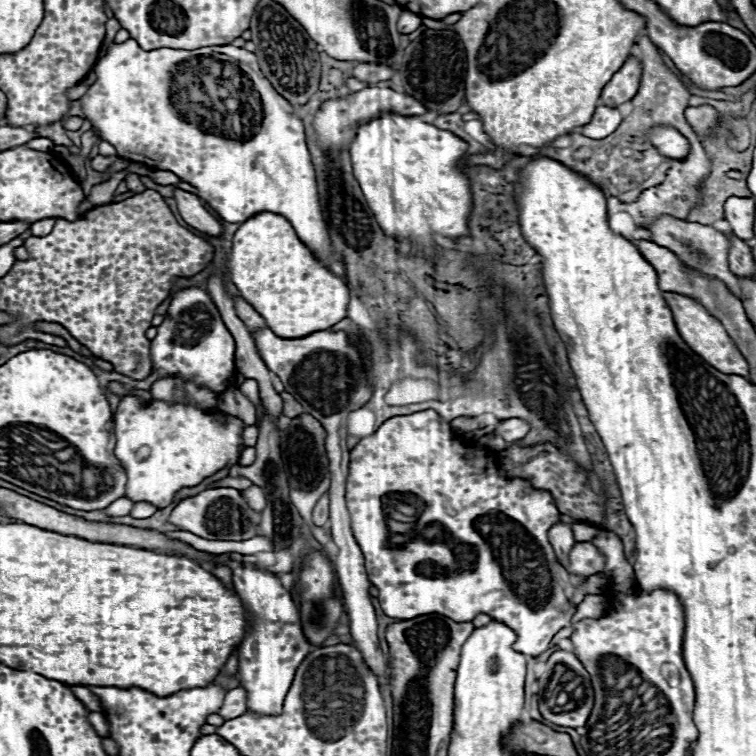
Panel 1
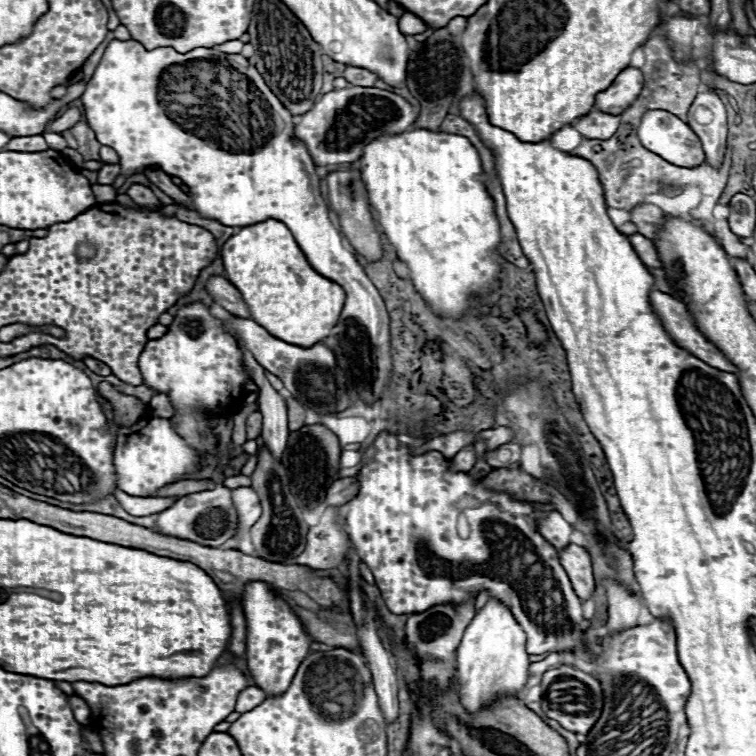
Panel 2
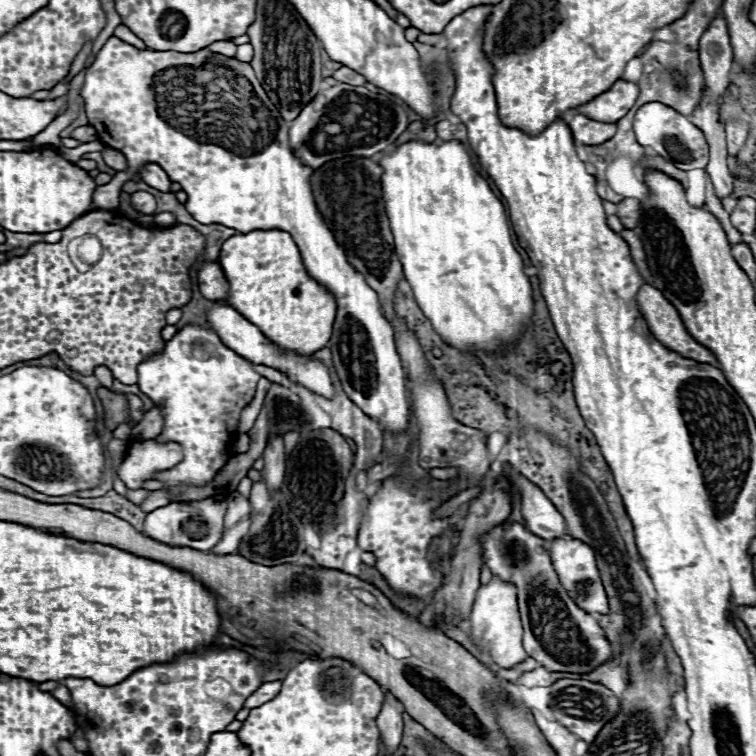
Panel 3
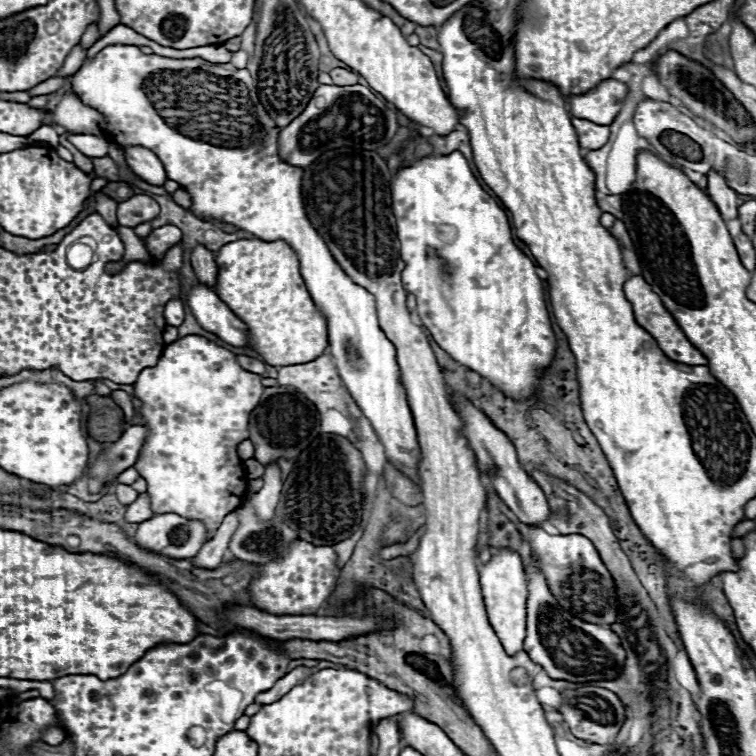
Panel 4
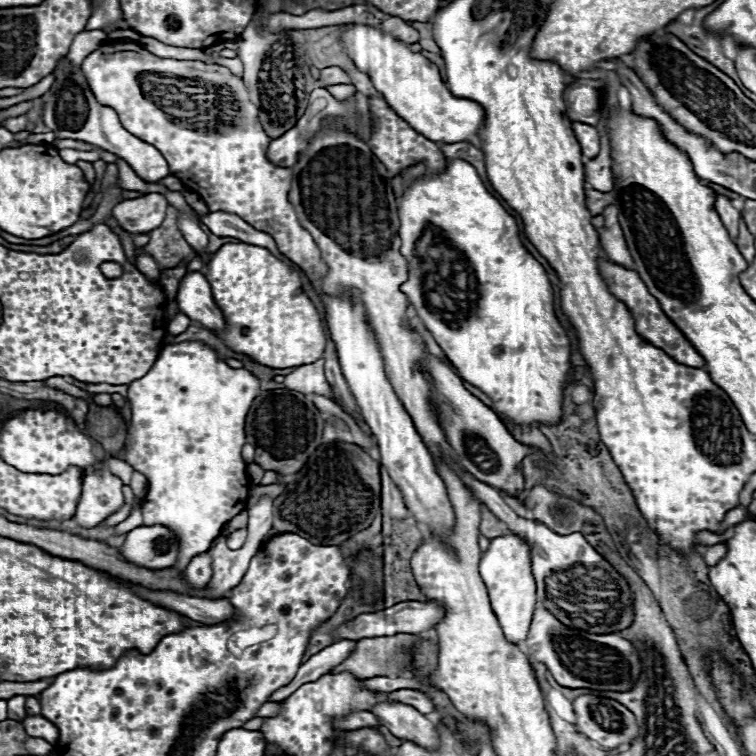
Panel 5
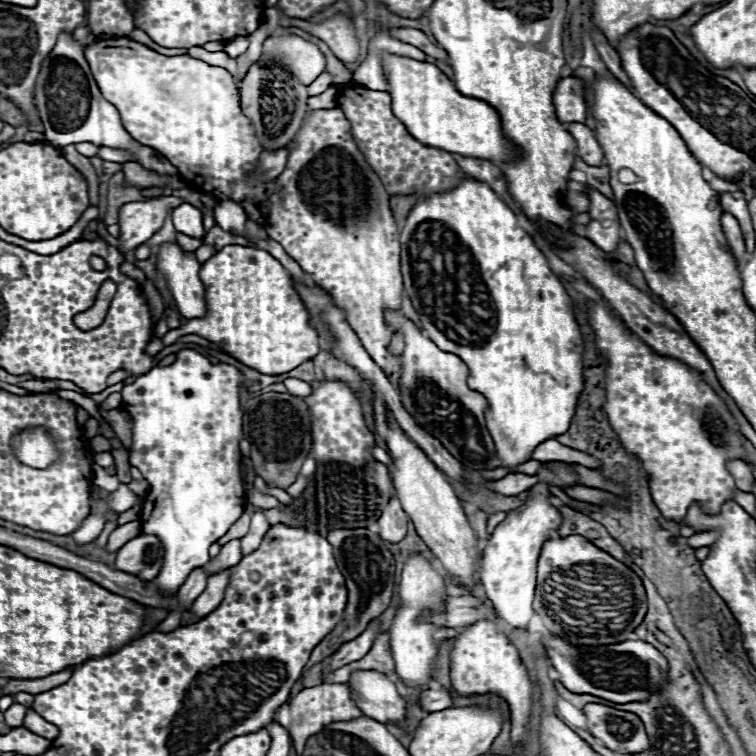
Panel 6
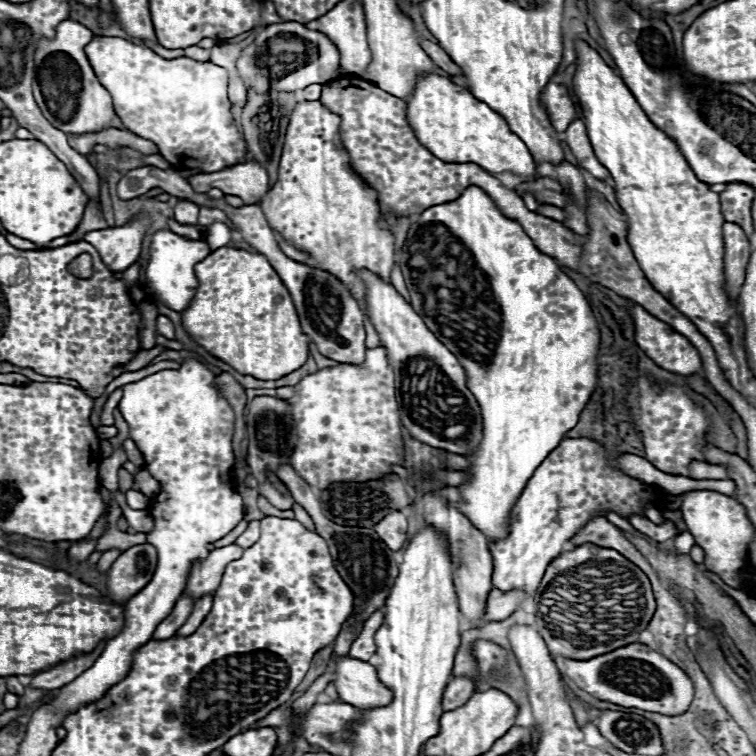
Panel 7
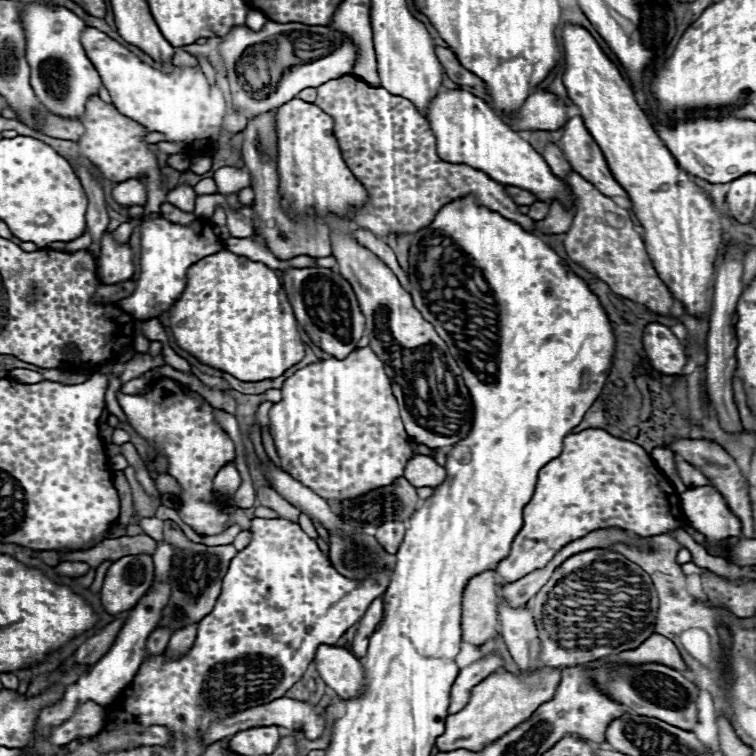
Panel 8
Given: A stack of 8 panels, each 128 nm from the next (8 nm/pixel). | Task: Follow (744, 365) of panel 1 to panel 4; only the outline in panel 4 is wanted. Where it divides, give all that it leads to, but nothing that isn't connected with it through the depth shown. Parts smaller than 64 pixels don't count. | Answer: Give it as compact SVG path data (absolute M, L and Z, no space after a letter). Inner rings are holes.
M632 276L632 278L624 284L624 294L626 294L626 298L632 302L632 306L634 306L636 322L656 338L658 346L664 350L664 354L666 354L668 358L672 358L672 360L676 360L676 362L692 364L692 366L700 366L700 364L706 364L706 362L708 362L706 356L704 356L698 348L694 348L694 346L690 344L690 340L684 336L684 332L680 330L680 326L676 324L676 320L672 318L672 314L664 308L664 304L660 302L660 298L652 292L652 288L646 284L646 280L644 280L642 276Z

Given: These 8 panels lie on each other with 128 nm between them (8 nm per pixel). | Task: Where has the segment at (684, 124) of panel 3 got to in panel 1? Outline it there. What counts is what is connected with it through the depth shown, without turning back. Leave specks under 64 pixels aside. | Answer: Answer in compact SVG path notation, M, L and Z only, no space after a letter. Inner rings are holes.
M658 126L650 132L650 140L652 144L660 150L660 154L680 160L688 154L688 140L676 132L674 128L666 128L666 126Z

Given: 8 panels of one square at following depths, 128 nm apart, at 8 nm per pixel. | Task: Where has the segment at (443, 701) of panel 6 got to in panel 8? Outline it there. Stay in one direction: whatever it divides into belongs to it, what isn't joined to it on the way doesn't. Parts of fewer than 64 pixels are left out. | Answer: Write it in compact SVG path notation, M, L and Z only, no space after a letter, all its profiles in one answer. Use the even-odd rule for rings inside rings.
M488 656L462 668L452 684L452 702L448 712L456 714L456 710L462 710L468 704L468 694L472 686L476 686L476 682L482 682L488 674L492 674L498 668L502 668L502 660L498 656Z

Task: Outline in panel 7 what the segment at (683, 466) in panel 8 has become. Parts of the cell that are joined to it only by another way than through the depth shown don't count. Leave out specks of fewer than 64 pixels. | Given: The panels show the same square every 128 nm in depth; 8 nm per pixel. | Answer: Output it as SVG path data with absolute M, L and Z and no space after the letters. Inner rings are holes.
M692 462L690 476L696 480L724 480L728 476L728 472L724 466L714 466L714 464L706 464L706 462Z

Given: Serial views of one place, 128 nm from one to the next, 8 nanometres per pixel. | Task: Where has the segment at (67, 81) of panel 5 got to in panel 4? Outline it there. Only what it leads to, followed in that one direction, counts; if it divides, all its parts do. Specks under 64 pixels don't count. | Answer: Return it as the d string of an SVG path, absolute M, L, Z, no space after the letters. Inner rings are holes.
M66 94L62 98L62 102L54 110L54 122L58 126L64 126L68 132L88 132L94 136L104 136L106 132L104 116L94 108L82 104L76 94ZM130 146L124 150L126 162L138 174L142 180L146 180L152 186L162 186L166 182L166 172L158 156L142 146Z

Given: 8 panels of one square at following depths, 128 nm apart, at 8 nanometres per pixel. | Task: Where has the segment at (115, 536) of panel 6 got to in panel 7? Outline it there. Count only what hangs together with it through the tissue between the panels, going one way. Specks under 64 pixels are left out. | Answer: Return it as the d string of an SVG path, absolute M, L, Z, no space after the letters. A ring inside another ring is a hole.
M112 548L112 550L106 550L106 552L101 555L101 558L97 563L98 571L105 572L106 568L111 566L112 563L116 560L116 556L118 556L118 554L120 554L120 550L116 550L116 548Z

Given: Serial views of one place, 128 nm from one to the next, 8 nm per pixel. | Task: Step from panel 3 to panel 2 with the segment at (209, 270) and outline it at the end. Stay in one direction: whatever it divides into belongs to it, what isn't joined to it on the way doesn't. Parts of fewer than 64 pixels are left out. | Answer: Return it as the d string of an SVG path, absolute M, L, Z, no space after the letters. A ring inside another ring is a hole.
M212 276L206 282L206 288L208 288L210 296L214 298L214 302L218 302L230 314L234 314L238 318L250 318L250 310L248 310L246 302L240 298L240 292L226 278Z

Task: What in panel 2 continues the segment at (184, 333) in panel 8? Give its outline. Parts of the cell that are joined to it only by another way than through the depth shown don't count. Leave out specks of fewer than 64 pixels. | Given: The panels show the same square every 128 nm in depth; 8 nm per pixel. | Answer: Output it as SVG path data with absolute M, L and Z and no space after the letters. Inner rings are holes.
M264 220L240 228L222 246L222 260L228 280L240 290L254 322L264 326L274 338L296 346L312 346L326 336L340 318L344 290L318 274L296 244L292 232L278 220Z

